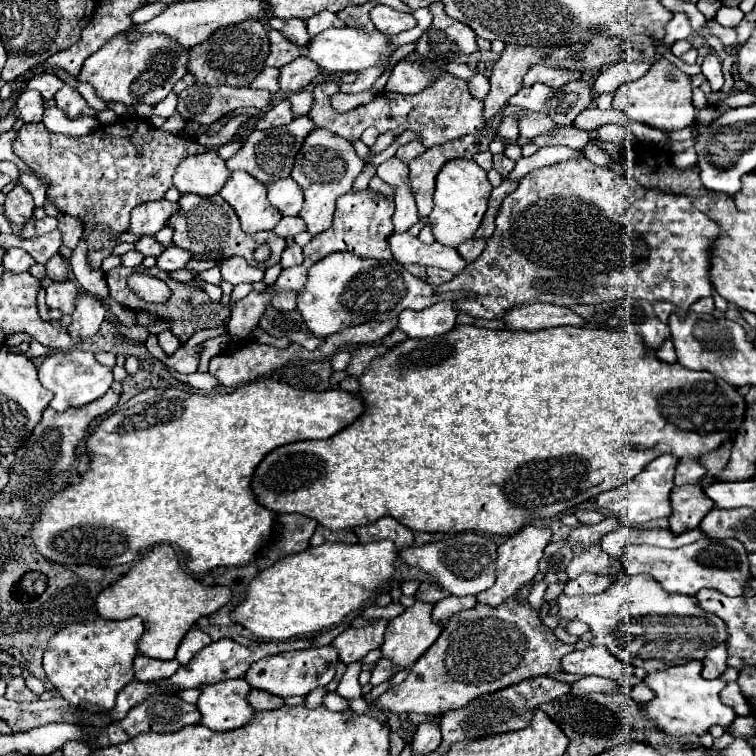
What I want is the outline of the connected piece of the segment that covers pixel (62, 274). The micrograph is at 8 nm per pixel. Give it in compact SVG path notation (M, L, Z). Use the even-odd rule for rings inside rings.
M60 254L52 256L52 258L46 262L46 276L48 276L50 280L54 280L54 282L64 282L64 280L68 280L68 278L70 278L70 266L68 266L68 262L66 262Z

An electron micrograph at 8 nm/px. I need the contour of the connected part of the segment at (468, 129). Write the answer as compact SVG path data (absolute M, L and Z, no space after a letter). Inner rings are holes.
M444 74L432 86L422 90L420 94L404 96L404 94L394 94L394 92L382 92L370 104L352 108L342 114L332 108L334 82L316 84L312 94L314 94L314 104L312 104L308 116L312 118L316 128L326 128L326 130L350 140L350 142L358 140L366 128L374 126L374 128L378 128L378 132L392 130L394 134L400 134L404 130L414 130L422 136L424 148L432 148L436 144L444 144L448 140L462 138L466 134L476 134L486 124L482 102L470 96L466 80L456 78L452 74Z

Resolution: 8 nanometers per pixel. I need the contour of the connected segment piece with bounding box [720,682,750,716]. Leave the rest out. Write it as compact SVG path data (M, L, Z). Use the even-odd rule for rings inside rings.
M728 682L724 688L724 694L720 694L724 698L724 704L732 706L736 710L736 716L748 716L750 714L750 704L748 700L740 694L740 688L736 682Z

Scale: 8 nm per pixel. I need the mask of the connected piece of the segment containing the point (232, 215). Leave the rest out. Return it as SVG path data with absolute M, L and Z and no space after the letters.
M182 194L182 198L178 200L178 206L182 208L182 214L172 214L172 218L166 222L166 226L170 226L174 230L174 238L172 238L174 246L188 250L194 260L218 262L218 260L232 258L232 256L242 256L248 264L252 264L254 262L252 252L262 242L270 244L272 250L278 250L278 260L280 260L282 250L286 248L284 238L276 236L274 232L258 232L252 236L244 234L236 212L228 206L228 202L224 202L224 198L220 198L220 194L214 194L214 196Z

